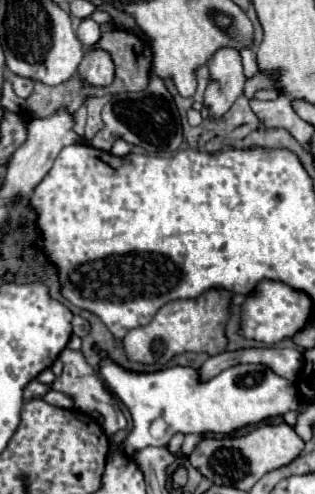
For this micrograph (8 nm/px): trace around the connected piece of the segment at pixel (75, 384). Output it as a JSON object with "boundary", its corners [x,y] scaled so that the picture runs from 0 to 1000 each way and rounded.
{"boundary":[[[206,704],[206,709],[187,717],[187,729],[200,733],[200,757],[194,757],[162,781],[143,781],[143,777],[130,777],[130,773],[117,773],[117,769],[92,773],[86,785],[79,785],[79,810],[137,802],[156,785],[168,785],[168,789],[187,789],[187,794],[225,802],[232,814],[238,814],[238,826],[251,826],[257,834],[270,834],[270,838],[283,838],[283,834],[314,834],[314,838],[327,842],[327,870],[333,870],[340,883],[359,883],[371,870],[397,866],[397,862],[403,862],[403,850],[397,850],[397,842],[390,842],[390,834],[384,834],[371,810],[365,810],[365,806],[352,802],[352,794],[333,785],[327,769],[302,757],[302,749],[276,737],[263,713],[257,713],[257,709]]]}

